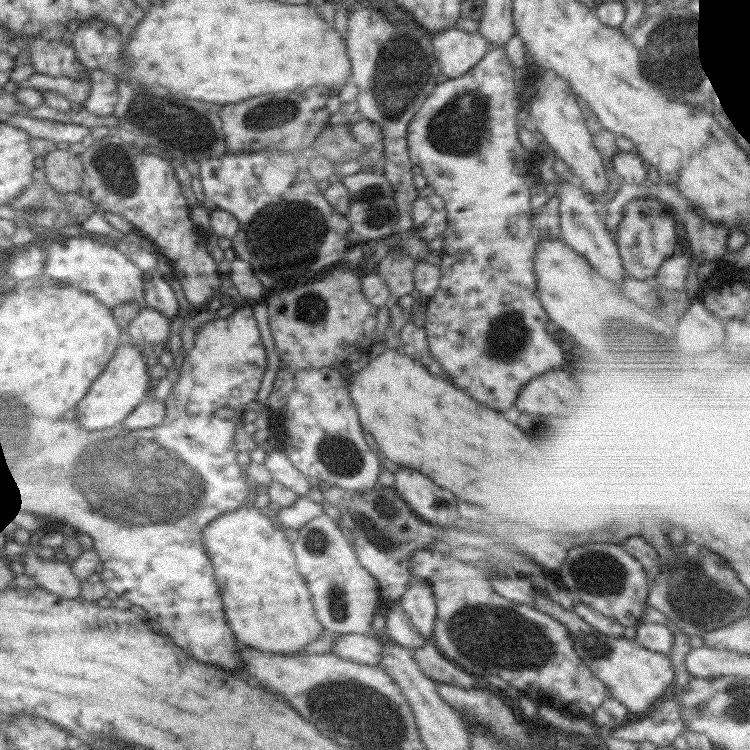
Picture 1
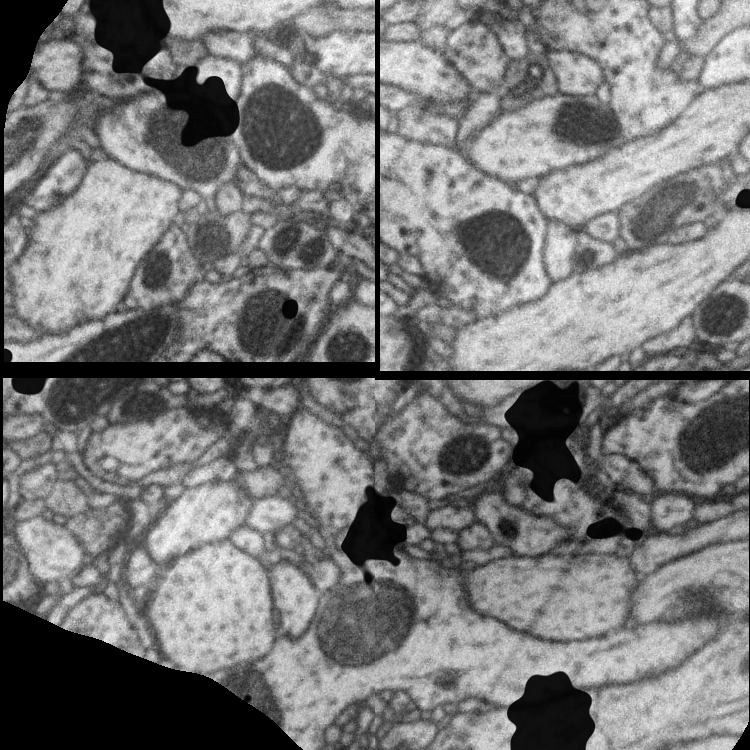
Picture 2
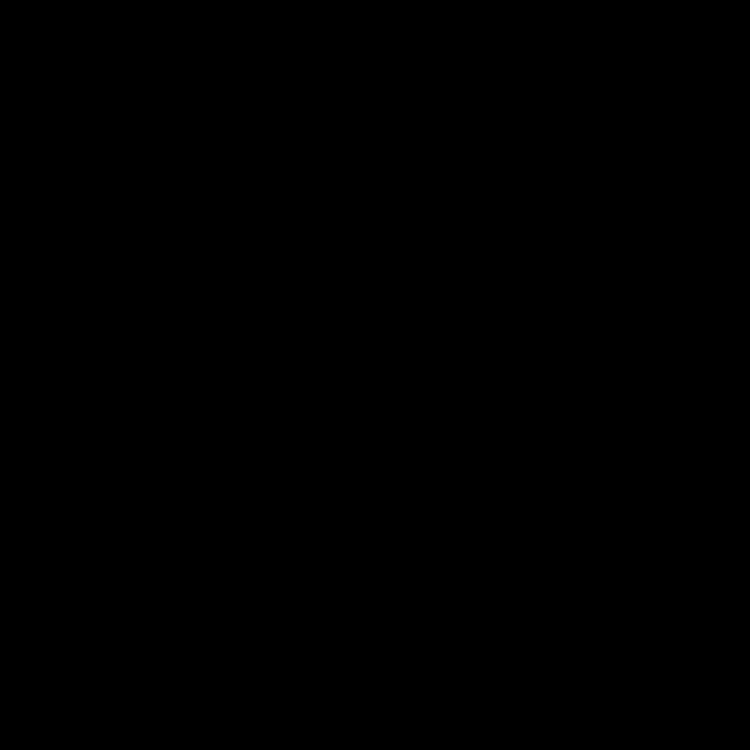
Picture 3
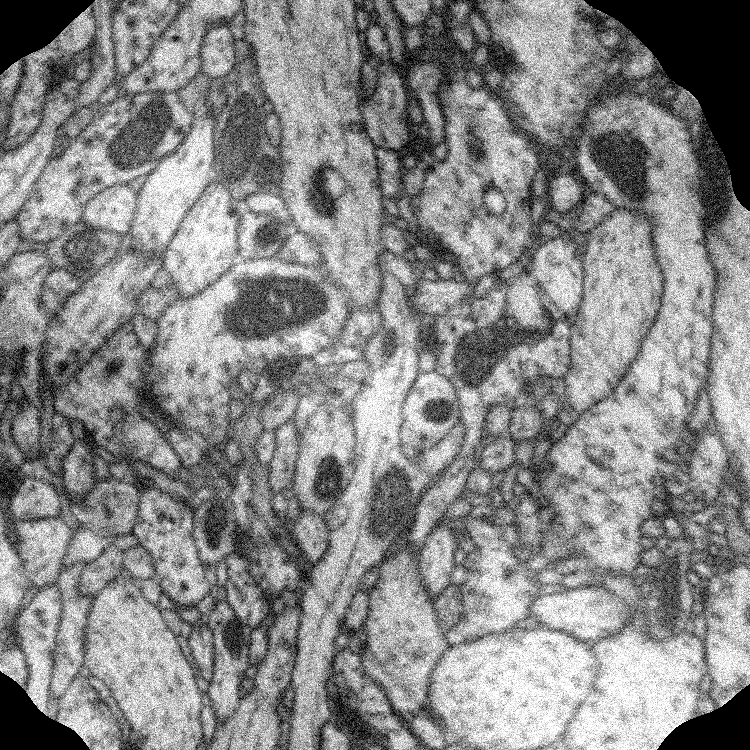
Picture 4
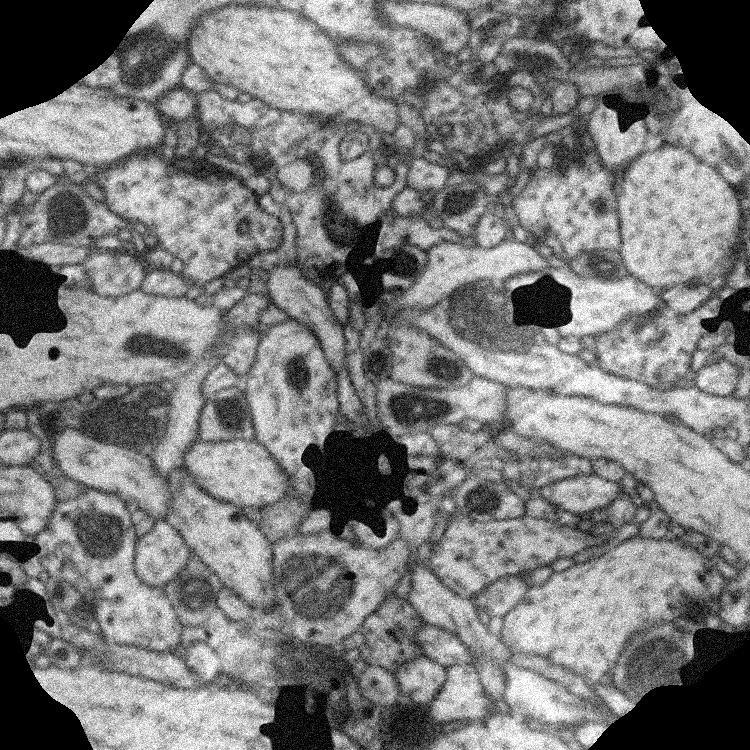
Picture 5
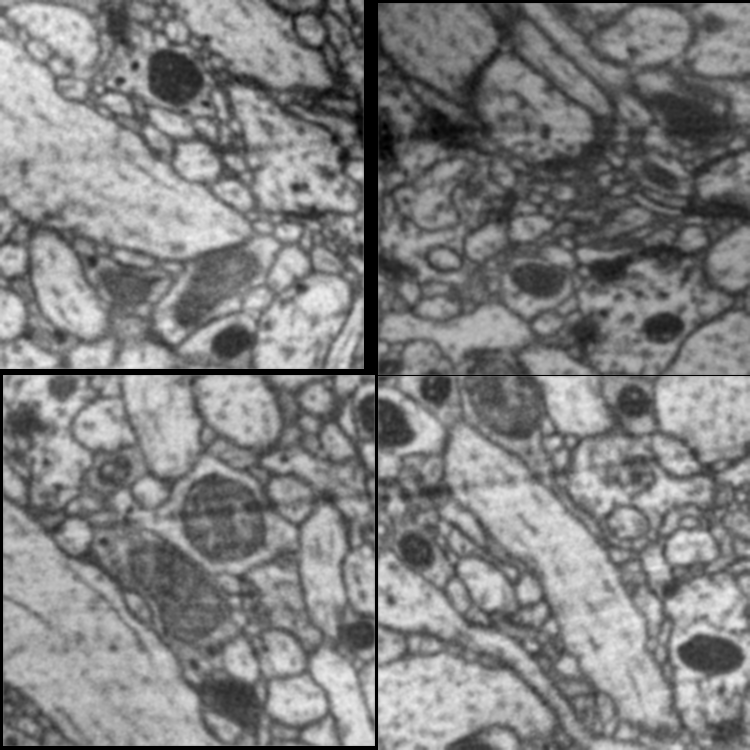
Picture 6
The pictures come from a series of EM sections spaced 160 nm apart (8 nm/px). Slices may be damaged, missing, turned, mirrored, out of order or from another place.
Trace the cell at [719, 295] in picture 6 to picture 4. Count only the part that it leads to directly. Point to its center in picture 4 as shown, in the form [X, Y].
[499, 586]

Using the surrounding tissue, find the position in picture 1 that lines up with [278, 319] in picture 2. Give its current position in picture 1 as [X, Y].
[295, 243]

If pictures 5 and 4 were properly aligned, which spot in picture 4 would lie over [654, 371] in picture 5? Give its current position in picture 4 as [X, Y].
[338, 690]

